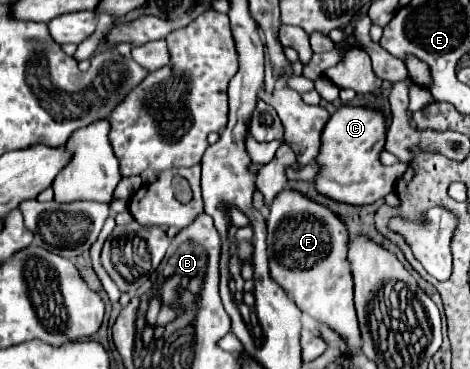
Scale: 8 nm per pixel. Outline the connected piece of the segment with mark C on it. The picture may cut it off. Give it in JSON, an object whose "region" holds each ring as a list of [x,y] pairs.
{"region":[[[340,106],[324,128],[318,156],[322,170],[316,178],[316,190],[332,200],[356,206],[372,204],[392,192],[408,164],[399,162],[393,166],[384,166],[380,162],[380,152],[386,144],[386,132],[388,120],[384,110],[368,106]]]}

